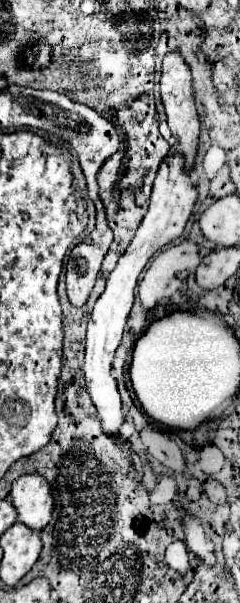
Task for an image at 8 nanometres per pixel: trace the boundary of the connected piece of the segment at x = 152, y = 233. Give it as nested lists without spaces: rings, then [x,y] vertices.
[[[170,156],[166,162],[160,164],[154,186],[152,186],[152,196],[150,196],[150,208],[146,216],[142,218],[136,236],[132,238],[130,246],[126,252],[120,256],[116,268],[110,272],[106,280],[106,290],[100,294],[92,308],[92,316],[88,320],[88,334],[86,334],[86,358],[84,358],[84,378],[86,378],[86,388],[90,392],[90,398],[98,410],[98,418],[102,422],[102,430],[110,434],[122,454],[126,458],[134,458],[134,452],[128,448],[126,438],[120,434],[120,426],[126,422],[124,420],[124,410],[122,410],[122,398],[116,388],[116,380],[110,374],[112,370],[112,358],[116,354],[116,348],[120,344],[124,324],[128,320],[128,314],[134,304],[134,288],[138,284],[138,276],[148,264],[150,256],[156,254],[162,246],[170,244],[172,240],[180,238],[184,232],[184,226],[192,214],[192,206],[196,202],[196,188],[192,184],[192,178],[182,170],[182,158],[180,156]]]

